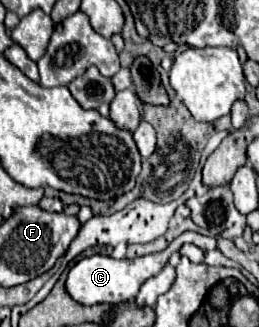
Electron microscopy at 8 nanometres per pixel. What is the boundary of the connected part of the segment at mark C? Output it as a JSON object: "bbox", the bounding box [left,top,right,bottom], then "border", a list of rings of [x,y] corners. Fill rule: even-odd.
{"bbox":[65,231,215,306],"border":[[[186,231],[175,238],[170,245],[160,251],[153,254],[139,256],[139,258],[133,258],[133,260],[115,260],[111,256],[103,256],[103,254],[93,254],[93,256],[87,256],[87,258],[81,258],[67,274],[67,282],[65,282],[65,288],[69,292],[69,296],[73,300],[77,300],[79,304],[85,304],[85,306],[93,306],[93,304],[101,304],[101,302],[107,302],[107,304],[119,304],[119,302],[127,302],[127,300],[133,300],[135,294],[139,292],[141,284],[155,276],[169,260],[169,256],[173,252],[177,252],[181,248],[181,244],[185,242],[193,242],[195,246],[199,246],[201,250],[215,250],[215,238],[211,236],[203,236],[199,232]]]}

